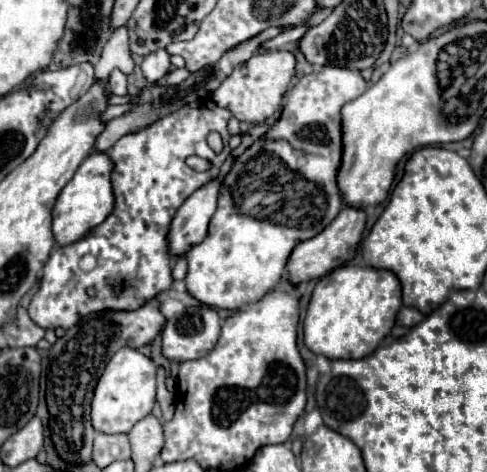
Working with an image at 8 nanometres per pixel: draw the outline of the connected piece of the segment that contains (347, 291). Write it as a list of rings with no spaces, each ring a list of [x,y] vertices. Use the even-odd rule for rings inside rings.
[[[341,266],[323,276],[309,300],[307,316],[303,322],[303,334],[305,334],[305,346],[313,350],[315,354],[323,354],[329,360],[337,358],[365,358],[373,354],[373,350],[379,346],[379,342],[391,332],[395,324],[397,310],[401,308],[401,284],[397,276],[389,270],[377,270],[367,266]]]

